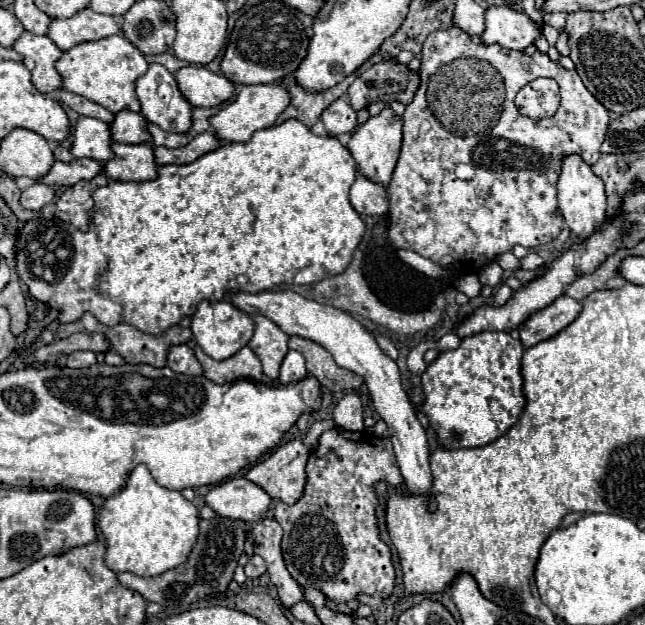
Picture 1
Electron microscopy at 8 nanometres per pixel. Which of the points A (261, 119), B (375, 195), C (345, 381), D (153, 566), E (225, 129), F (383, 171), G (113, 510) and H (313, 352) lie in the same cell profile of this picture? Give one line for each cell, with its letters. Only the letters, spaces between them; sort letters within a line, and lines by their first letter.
A E
B
C H
D G
F

